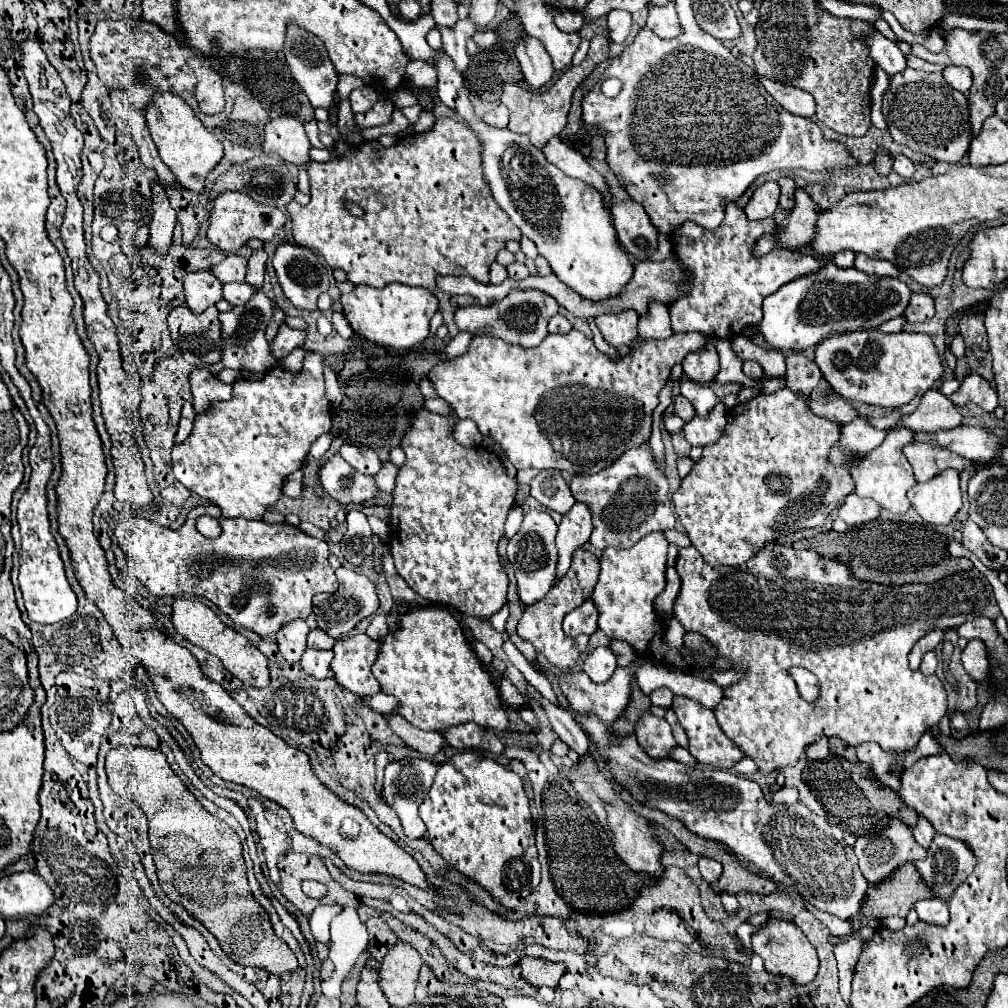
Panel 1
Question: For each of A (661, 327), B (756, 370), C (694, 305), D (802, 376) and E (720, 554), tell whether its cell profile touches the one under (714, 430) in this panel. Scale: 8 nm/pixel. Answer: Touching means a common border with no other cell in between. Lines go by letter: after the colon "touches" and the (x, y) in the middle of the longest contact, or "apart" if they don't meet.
A: apart
B: apart
C: apart
D: apart
E: touches (722, 431)

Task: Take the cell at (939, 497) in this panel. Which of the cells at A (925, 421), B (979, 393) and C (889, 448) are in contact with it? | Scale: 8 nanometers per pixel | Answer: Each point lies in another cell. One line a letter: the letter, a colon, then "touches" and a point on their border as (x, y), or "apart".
A: apart
B: apart
C: touches (908, 497)

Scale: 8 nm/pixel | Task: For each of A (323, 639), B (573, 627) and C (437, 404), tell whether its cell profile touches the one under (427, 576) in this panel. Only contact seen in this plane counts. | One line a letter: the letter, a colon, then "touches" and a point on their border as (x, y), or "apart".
A: apart
B: apart
C: touches (437, 412)

